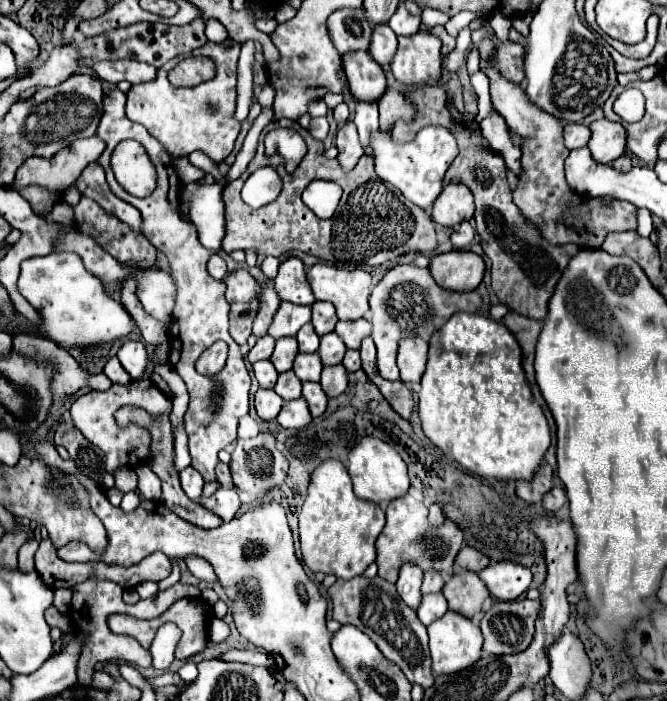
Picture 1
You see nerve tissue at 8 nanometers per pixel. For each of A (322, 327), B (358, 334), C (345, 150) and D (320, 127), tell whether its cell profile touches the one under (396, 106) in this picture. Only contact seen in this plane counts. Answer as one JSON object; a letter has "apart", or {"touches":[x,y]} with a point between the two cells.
{"A":"apart","B":"apart","C":"apart","D":"apart"}

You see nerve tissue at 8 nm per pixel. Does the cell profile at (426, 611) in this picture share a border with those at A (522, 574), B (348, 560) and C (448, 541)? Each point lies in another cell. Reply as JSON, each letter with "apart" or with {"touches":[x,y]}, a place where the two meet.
{"A":"apart","B":"apart","C":"apart"}

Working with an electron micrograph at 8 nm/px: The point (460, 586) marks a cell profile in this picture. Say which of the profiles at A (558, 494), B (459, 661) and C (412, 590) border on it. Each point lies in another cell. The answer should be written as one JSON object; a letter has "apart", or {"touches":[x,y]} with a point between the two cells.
{"A":"apart","B":{"touches":[460,613]},"C":"apart"}

